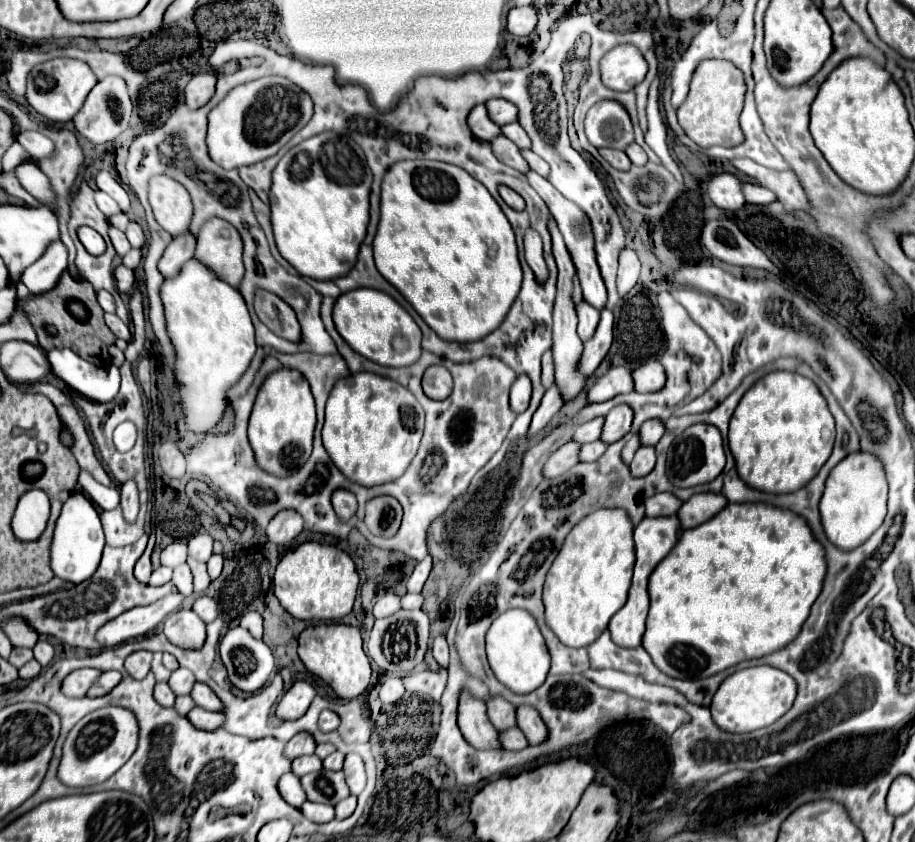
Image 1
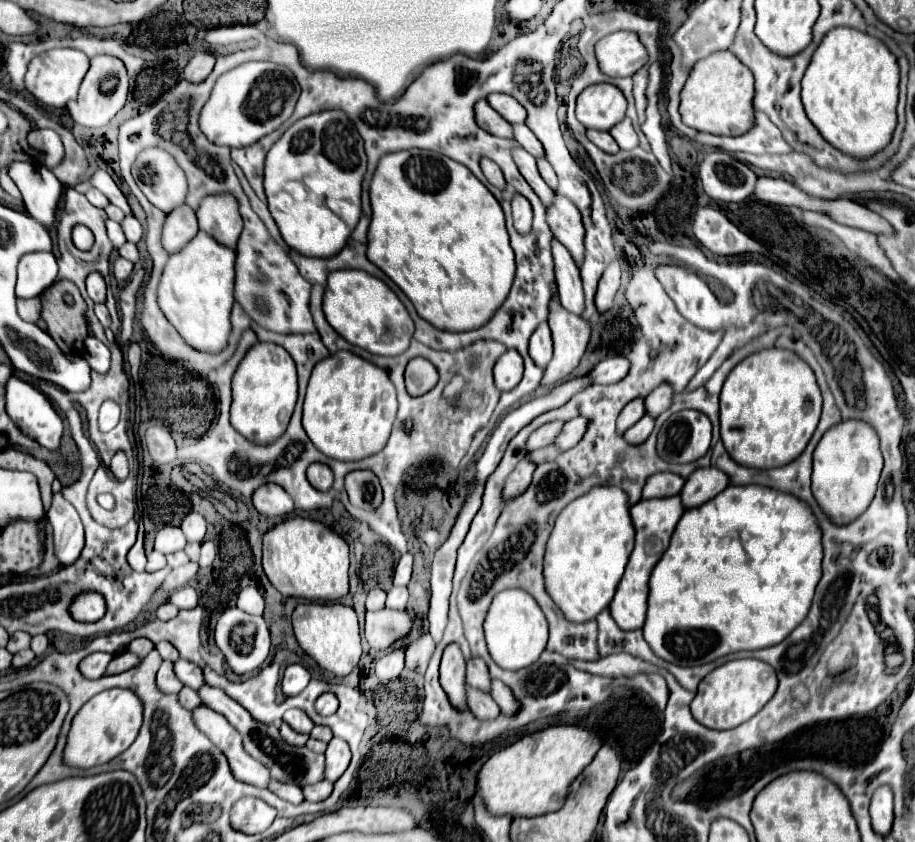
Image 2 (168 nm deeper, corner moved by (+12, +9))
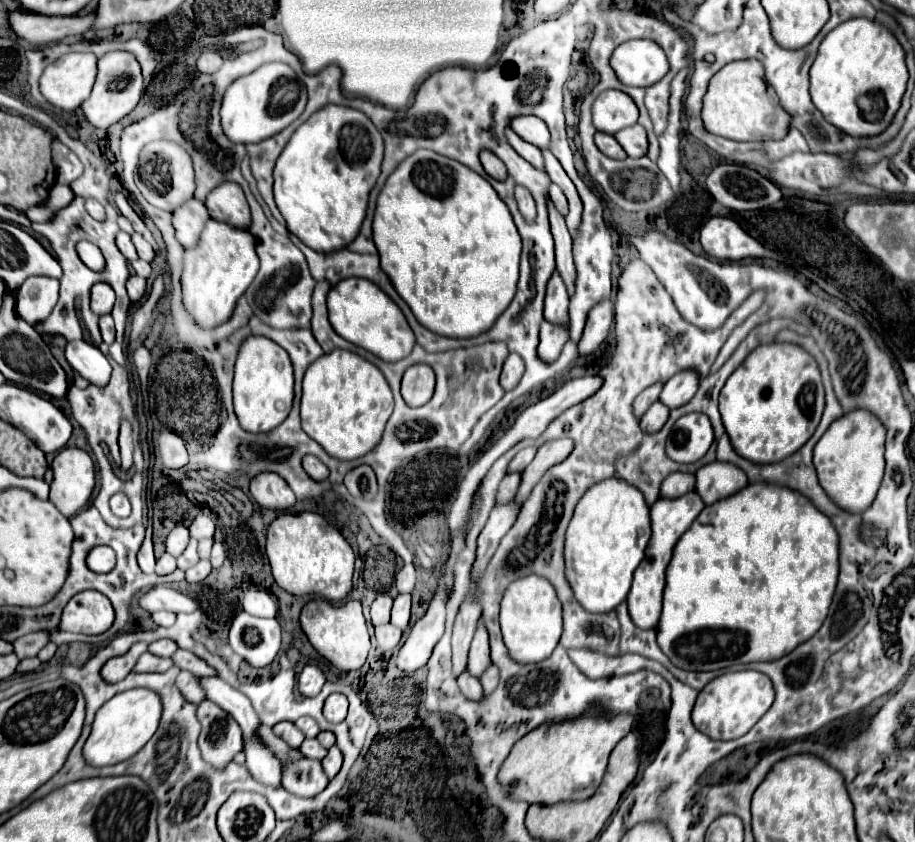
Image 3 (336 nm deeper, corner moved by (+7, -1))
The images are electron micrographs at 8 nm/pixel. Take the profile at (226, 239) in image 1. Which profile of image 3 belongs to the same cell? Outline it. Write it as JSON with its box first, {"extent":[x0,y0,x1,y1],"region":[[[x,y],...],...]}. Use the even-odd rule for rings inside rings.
{"extent":[205,182,251,228],"region":[[[225,182],[213,188],[205,200],[205,206],[209,210],[209,216],[219,222],[229,222],[231,226],[237,228],[249,228],[251,224],[251,214],[245,194],[233,182]]]}

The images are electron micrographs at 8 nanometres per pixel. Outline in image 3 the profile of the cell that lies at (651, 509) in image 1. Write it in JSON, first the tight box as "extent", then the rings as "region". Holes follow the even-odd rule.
{"extent":[661,472,695,498],"region":[[[673,472],[661,484],[663,498],[679,498],[695,488],[695,474],[689,472]]]}

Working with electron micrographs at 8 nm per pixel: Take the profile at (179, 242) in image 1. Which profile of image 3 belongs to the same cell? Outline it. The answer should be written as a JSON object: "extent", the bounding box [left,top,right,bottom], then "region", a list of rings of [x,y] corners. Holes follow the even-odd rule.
{"extent":[173,198,209,248],"region":[[[189,198],[181,208],[173,212],[173,228],[183,248],[193,248],[197,244],[199,234],[207,220],[209,220],[209,212],[205,204],[197,198]]]}

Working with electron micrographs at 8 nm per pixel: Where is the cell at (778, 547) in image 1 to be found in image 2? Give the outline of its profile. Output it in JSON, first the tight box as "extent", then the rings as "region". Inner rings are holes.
{"extent":[644,486,822,666],"region":[[[728,486],[724,492],[720,492],[720,496],[708,500],[708,504],[702,504],[700,508],[690,508],[684,512],[684,516],[680,518],[676,532],[672,534],[670,546],[664,552],[662,560],[656,564],[656,568],[652,570],[650,576],[650,594],[648,594],[648,612],[646,612],[646,622],[644,622],[644,640],[648,642],[648,646],[652,648],[652,652],[672,664],[678,666],[702,666],[708,664],[716,658],[722,658],[726,654],[732,652],[740,652],[740,650],[760,650],[766,646],[774,646],[780,644],[794,628],[796,624],[800,624],[810,608],[812,596],[814,596],[814,588],[822,576],[822,532],[816,524],[814,514],[810,512],[810,508],[800,502],[798,498],[790,496],[790,494],[782,494],[778,490],[772,488],[764,488],[764,486]]]}

